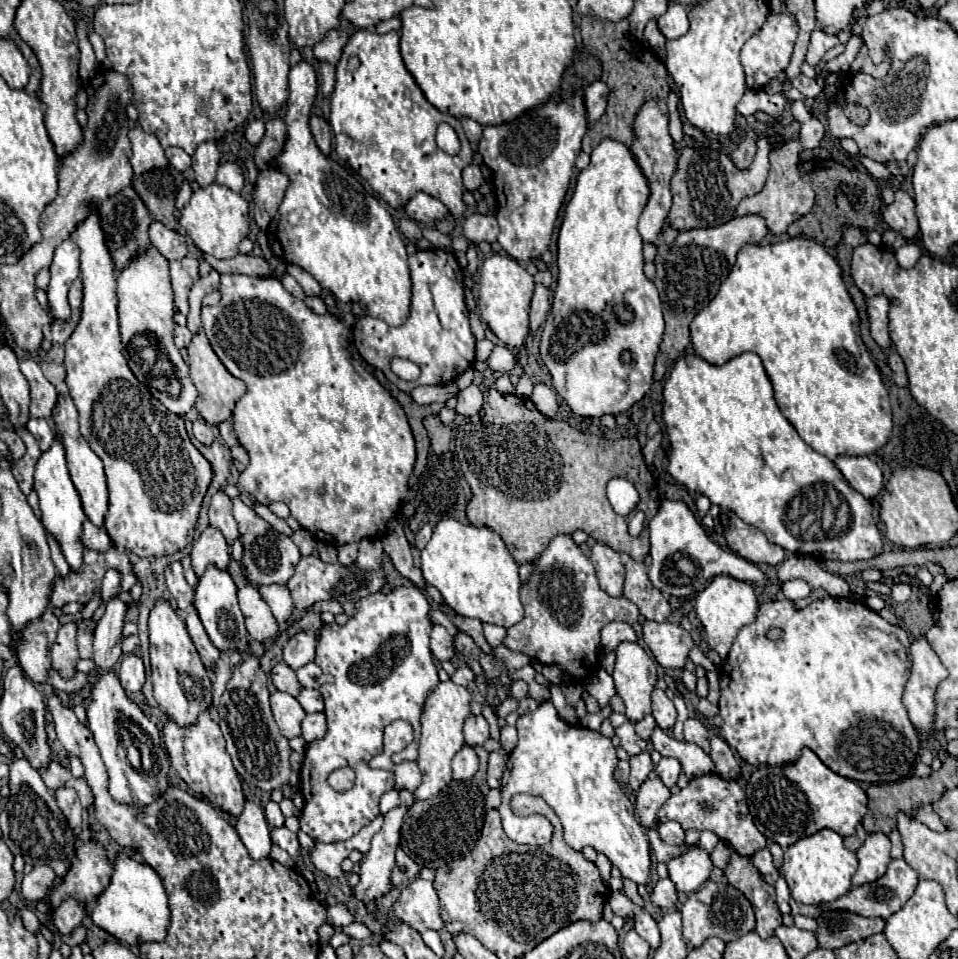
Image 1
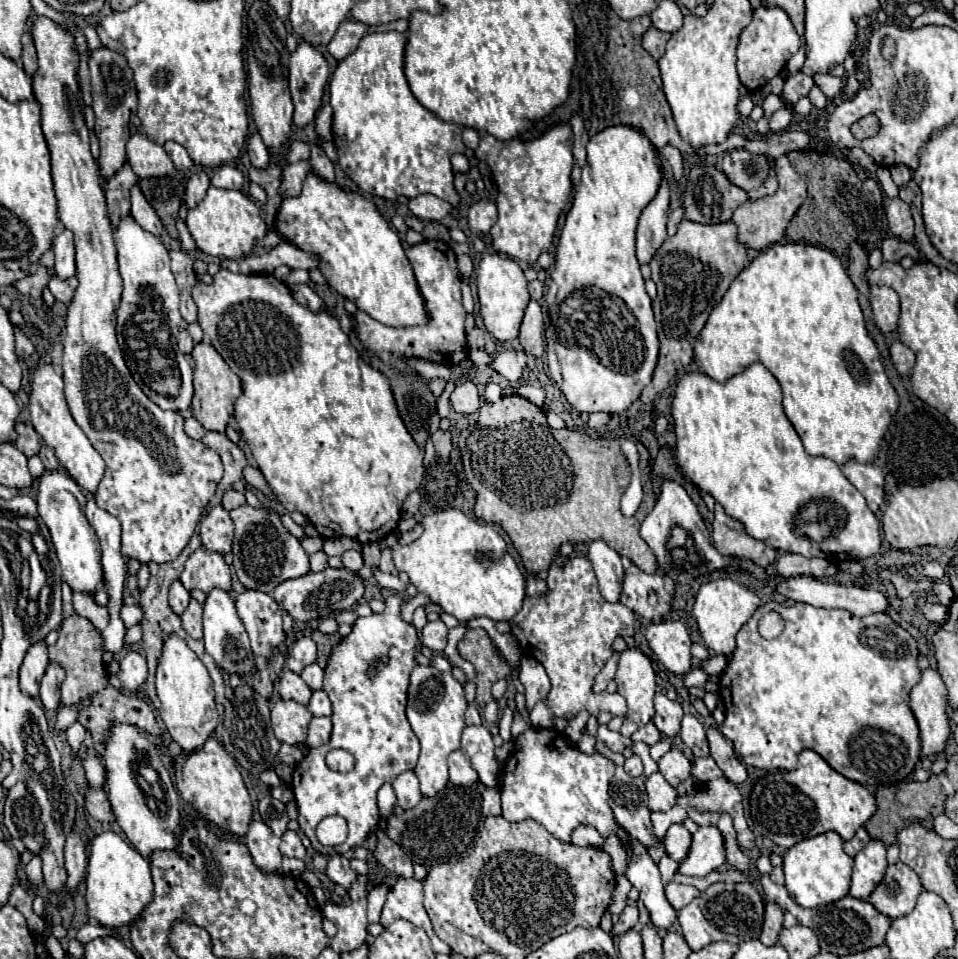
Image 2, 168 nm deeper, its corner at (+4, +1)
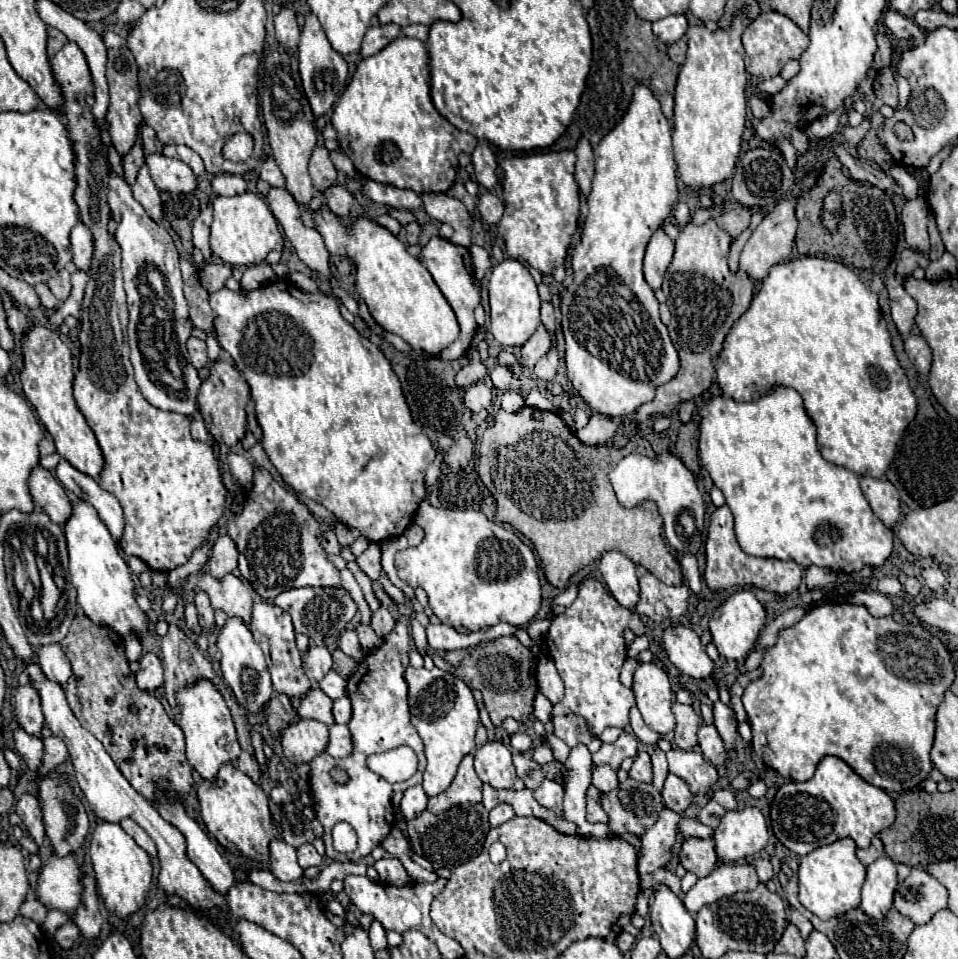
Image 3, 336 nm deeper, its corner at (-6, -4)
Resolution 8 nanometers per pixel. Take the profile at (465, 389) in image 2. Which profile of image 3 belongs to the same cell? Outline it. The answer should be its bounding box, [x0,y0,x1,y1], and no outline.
[464,382,492,412]

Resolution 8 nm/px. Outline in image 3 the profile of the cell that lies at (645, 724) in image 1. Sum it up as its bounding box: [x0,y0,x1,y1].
[650,748,668,790]

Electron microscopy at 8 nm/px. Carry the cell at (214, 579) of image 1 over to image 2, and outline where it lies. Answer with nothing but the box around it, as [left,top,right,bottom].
[204,589,254,675]

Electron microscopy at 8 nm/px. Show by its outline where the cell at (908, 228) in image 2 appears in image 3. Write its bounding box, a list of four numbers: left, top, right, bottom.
[902,197,930,254]

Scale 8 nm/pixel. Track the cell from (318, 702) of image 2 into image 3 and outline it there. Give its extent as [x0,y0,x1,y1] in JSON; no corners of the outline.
[334,696,352,724]

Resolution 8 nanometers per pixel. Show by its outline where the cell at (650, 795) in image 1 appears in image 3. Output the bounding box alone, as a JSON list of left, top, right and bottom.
[662,774,694,812]

